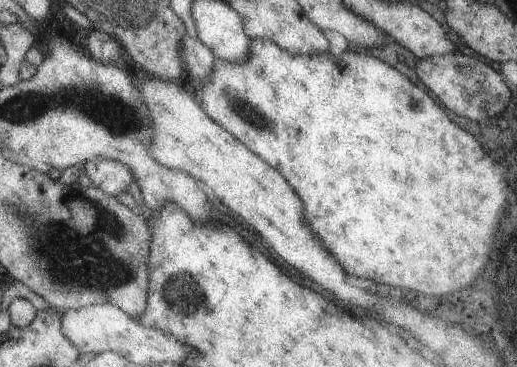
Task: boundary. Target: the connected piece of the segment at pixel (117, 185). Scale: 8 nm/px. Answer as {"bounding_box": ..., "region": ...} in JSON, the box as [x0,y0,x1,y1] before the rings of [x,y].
{"bounding_box":[85,159,136,196],"region":[[[95,159],[89,160],[85,165],[85,171],[92,181],[92,185],[103,189],[111,196],[124,195],[126,187],[136,181],[135,174],[128,165],[119,161]]]}

